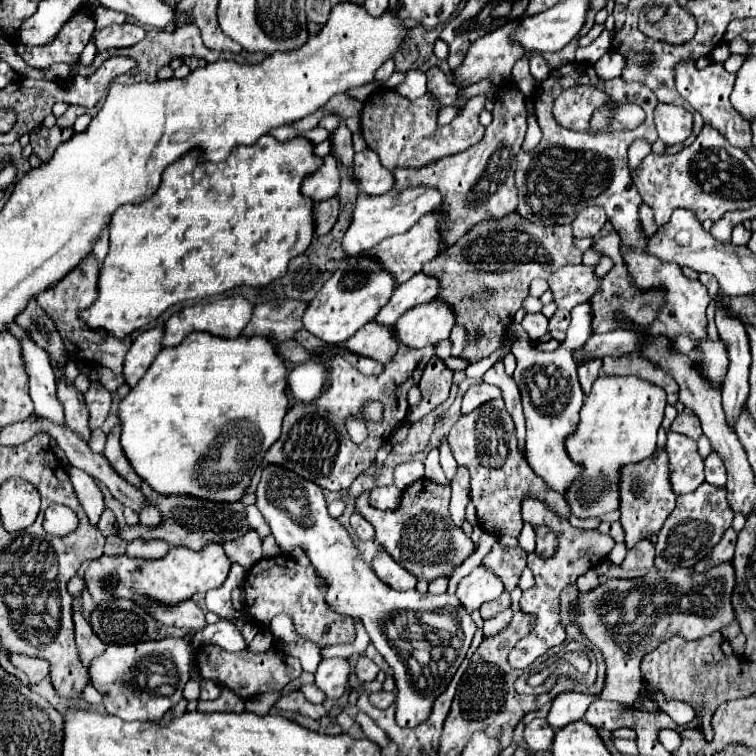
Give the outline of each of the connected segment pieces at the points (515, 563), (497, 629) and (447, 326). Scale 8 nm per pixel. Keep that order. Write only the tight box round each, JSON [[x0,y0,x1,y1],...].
[[481,542,527,592],[483,608,513,636],[393,300,455,348]]

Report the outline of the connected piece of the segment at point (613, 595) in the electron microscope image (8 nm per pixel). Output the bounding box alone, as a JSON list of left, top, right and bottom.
[577,564,735,704]

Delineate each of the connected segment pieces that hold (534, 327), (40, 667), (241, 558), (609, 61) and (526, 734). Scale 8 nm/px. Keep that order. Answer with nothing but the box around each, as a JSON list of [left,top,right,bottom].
[[521,312,549,338],[15,654,49,684],[223,530,263,570],[593,50,625,80],[523,720,553,750]]

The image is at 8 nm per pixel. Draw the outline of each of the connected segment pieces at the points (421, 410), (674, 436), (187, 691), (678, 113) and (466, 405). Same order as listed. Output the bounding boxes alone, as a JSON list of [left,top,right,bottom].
[[407,358,453,424],[665,430,705,496],[183,679,200,702],[655,104,693,144],[461,382,501,414]]

